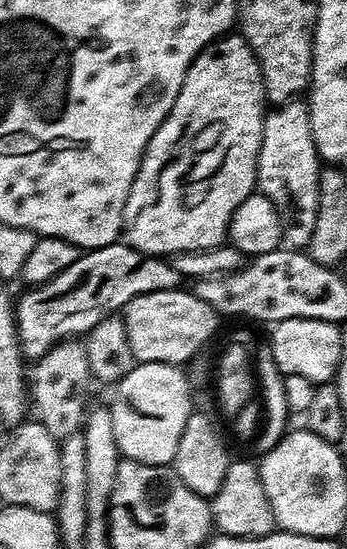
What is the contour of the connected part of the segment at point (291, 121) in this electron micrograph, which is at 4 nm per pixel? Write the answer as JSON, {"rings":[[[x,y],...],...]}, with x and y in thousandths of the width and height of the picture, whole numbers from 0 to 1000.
{"rings":[[[859,179],[827,189],[790,195],[764,213],[752,271],[741,290],[741,342],[798,377],[810,393],[810,435],[836,454],[888,454],[896,426],[908,419],[908,390],[919,375],[919,317],[928,301],[919,297],[914,268],[896,244],[890,193],[876,180]]]}

